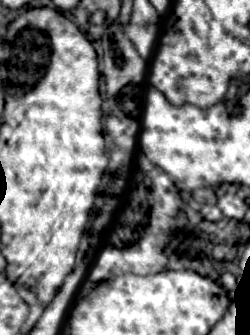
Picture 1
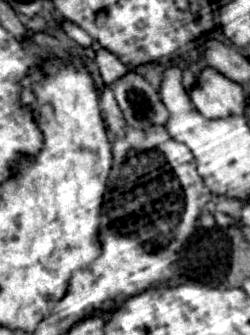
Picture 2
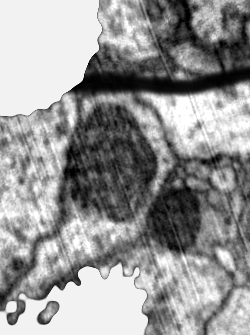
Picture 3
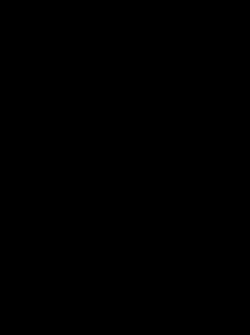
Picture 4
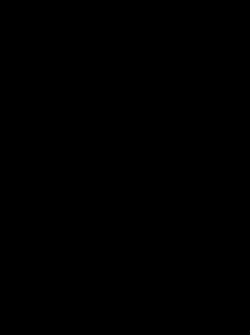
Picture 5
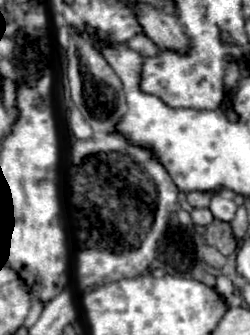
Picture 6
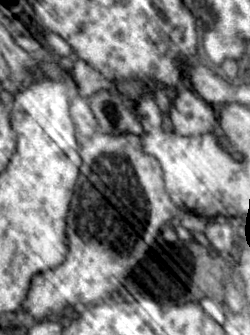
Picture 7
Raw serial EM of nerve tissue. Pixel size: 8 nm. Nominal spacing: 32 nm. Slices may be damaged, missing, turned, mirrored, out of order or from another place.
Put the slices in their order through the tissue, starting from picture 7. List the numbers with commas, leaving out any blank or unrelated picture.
7, 2, 3, 6, 1

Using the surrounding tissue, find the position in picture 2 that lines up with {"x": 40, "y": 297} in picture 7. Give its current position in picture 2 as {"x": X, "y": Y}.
{"x": 82, "y": 292}

